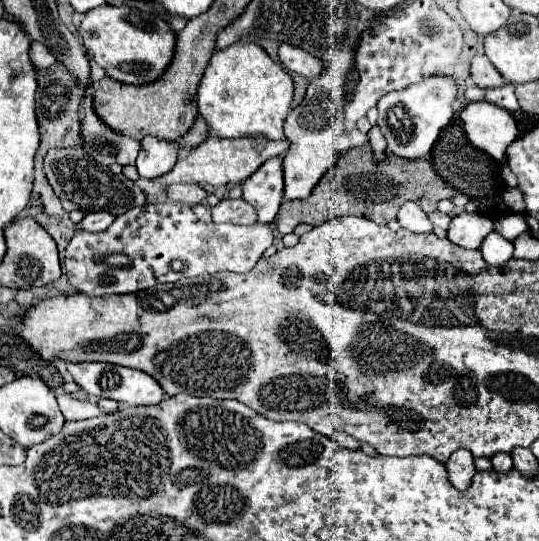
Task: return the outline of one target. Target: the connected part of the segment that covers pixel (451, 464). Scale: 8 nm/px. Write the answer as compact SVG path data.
M459 449L449 457L445 467L447 467L447 475L449 475L451 485L457 491L467 491L467 487L471 485L473 475L475 475L473 455L467 449Z

